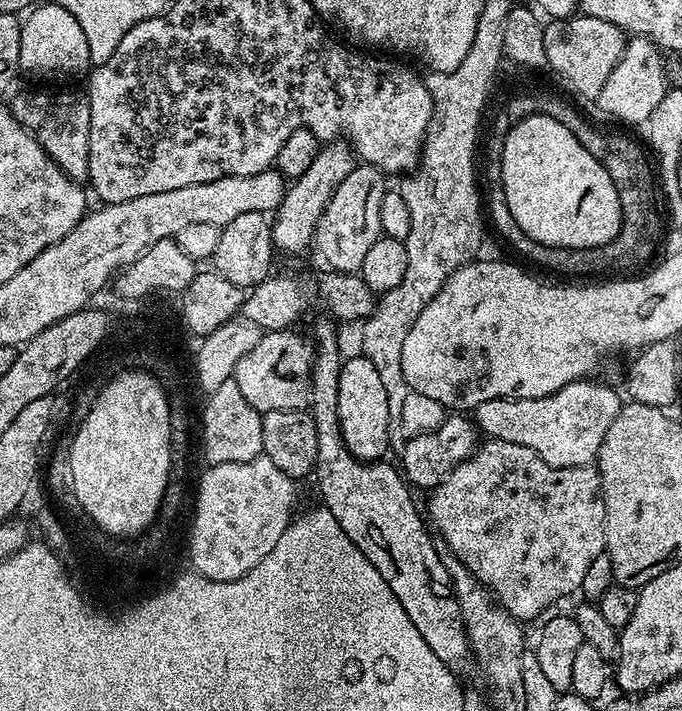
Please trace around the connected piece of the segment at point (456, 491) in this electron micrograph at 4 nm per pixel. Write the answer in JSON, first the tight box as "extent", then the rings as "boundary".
{"extent":[426,439,605,622],"boundary":[[[485,439],[467,460],[462,461],[458,466],[454,466],[454,470],[450,470],[448,477],[436,488],[431,489],[429,496],[432,497],[428,500],[426,516],[434,529],[435,535],[439,537],[442,544],[442,539],[444,539],[445,545],[443,544],[443,547],[445,549],[448,547],[447,551],[451,555],[458,557],[468,567],[472,577],[480,585],[487,588],[492,593],[496,603],[505,608],[512,616],[512,619],[517,622],[525,622],[524,620],[535,621],[536,616],[542,614],[542,610],[559,605],[558,602],[563,596],[568,596],[571,592],[573,594],[579,593],[582,586],[582,577],[586,575],[590,562],[594,562],[594,558],[598,558],[605,551],[604,497],[600,495],[599,471],[592,466],[582,468],[550,466],[542,458],[538,458],[538,454],[534,450],[530,450],[526,446],[518,446],[518,442]]]}

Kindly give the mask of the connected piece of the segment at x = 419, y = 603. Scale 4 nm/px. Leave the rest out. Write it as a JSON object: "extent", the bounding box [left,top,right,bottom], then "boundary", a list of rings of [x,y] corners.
{"extent":[308,324,474,674],"boundary":[[[328,324],[318,325],[316,344],[314,340],[312,387],[308,389],[308,404],[318,438],[318,458],[316,459],[314,481],[316,480],[317,486],[320,487],[320,496],[324,499],[321,500],[323,507],[328,508],[330,514],[334,514],[338,526],[342,526],[342,530],[346,530],[346,538],[350,538],[350,542],[354,542],[354,546],[358,546],[358,550],[362,550],[362,554],[366,554],[366,558],[370,558],[370,566],[374,566],[374,570],[378,570],[378,574],[382,574],[386,586],[390,586],[390,590],[394,590],[394,598],[398,598],[398,602],[402,602],[402,610],[406,610],[406,615],[410,618],[410,622],[414,622],[418,634],[422,634],[426,646],[430,646],[430,650],[434,650],[434,654],[438,654],[440,661],[451,672],[457,674],[468,672],[474,668],[474,657],[472,648],[468,644],[468,635],[464,629],[462,610],[458,606],[456,591],[452,588],[452,579],[444,565],[441,549],[438,547],[421,509],[420,512],[416,509],[416,500],[412,497],[413,489],[395,463],[365,462],[354,454],[350,454],[350,450],[344,444],[338,422],[338,378],[340,377],[341,363],[342,355],[340,356],[340,344],[336,341],[335,330]]]}

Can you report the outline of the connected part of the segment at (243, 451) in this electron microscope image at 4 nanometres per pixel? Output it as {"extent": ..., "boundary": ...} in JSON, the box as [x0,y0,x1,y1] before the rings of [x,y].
{"extent":[200,378,264,464],"boundary":[[[235,378],[222,382],[218,390],[207,393],[204,413],[200,416],[200,444],[204,447],[204,464],[225,464],[226,462],[250,462],[262,455],[262,422],[264,417],[250,402],[242,390],[238,390]]]}

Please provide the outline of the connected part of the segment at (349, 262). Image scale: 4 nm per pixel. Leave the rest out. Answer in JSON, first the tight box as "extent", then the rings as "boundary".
{"extent":[314,163,386,274],"boundary":[[[361,163],[359,166],[352,168],[350,174],[346,174],[346,178],[342,178],[342,182],[338,182],[338,186],[318,222],[314,237],[314,248],[320,251],[321,258],[328,263],[325,265],[331,271],[347,272],[349,274],[359,273],[362,266],[362,258],[366,258],[370,246],[374,246],[374,242],[380,239],[382,235],[380,230],[382,198],[386,191],[384,180],[386,180],[385,173],[381,172],[380,169],[374,168],[370,164]]]}

